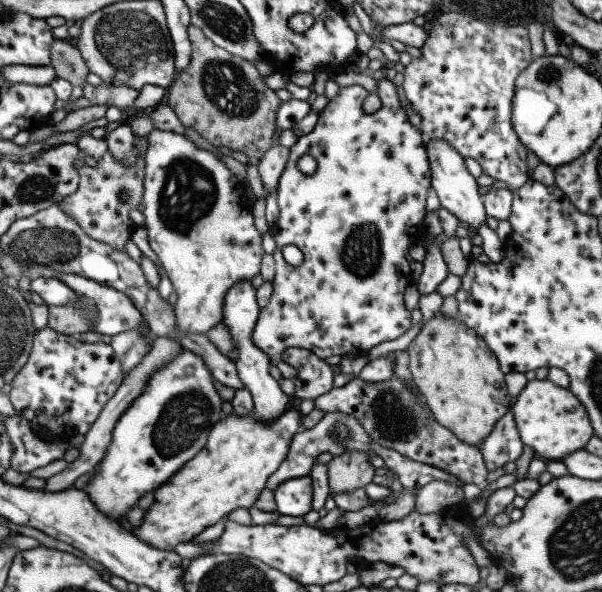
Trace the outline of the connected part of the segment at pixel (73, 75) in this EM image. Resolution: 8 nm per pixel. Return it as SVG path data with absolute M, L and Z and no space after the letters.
M56 39L52 43L50 62L58 77L82 89L87 85L86 76L89 68L77 47Z

